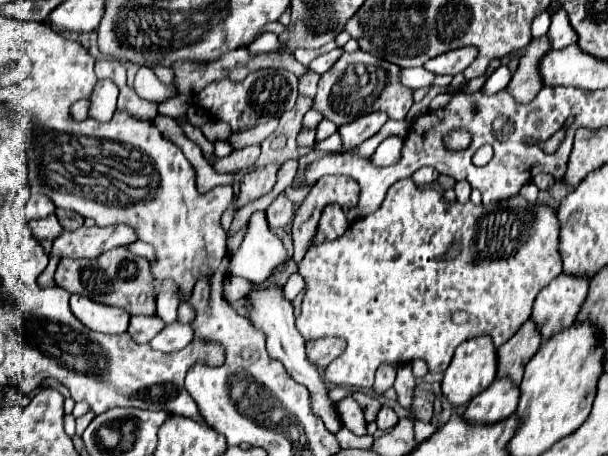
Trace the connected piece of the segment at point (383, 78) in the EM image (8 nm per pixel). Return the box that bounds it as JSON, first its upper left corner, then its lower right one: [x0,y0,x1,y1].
[313,50,413,126]

